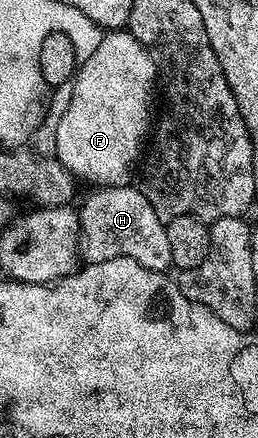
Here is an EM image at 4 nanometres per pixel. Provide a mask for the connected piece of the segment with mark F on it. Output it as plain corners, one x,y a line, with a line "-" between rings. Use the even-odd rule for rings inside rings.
108,32
105,33
104,39
100,43
97,49
95,49
94,54
90,56
85,62
79,63
78,69
74,75
74,81
71,83
70,91
72,90
72,95
68,98
68,107
64,110
64,115
56,122
56,150
54,150
55,157
59,158
60,162
75,174
77,179
83,180
84,178
88,182
96,182
97,187
101,186
118,186
125,181
124,178
128,174
128,169
137,162
141,157
142,151
146,146
146,139
150,134
150,127
154,122
154,114
152,118
152,86
157,85
158,75
156,73
156,63
152,61
150,55
148,55
148,49
143,46
142,43
138,41
133,34
127,32

